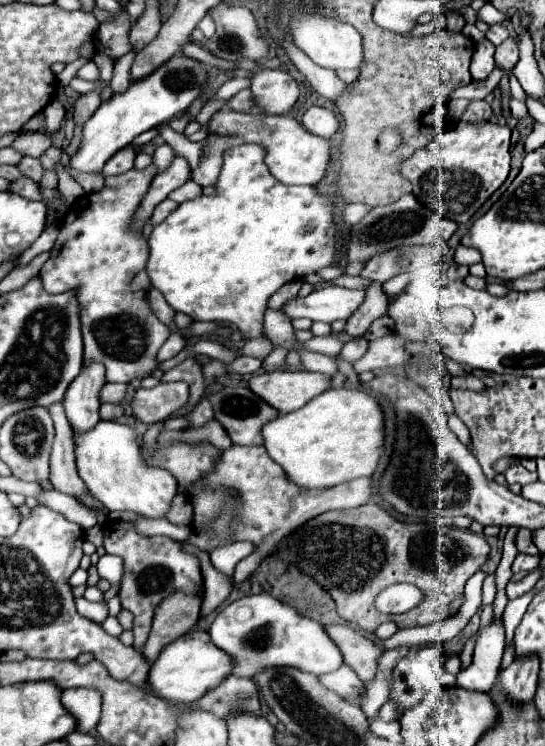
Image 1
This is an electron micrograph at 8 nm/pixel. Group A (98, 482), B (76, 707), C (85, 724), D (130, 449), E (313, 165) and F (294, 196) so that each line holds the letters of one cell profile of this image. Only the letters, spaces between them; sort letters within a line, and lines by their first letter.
A D
B C
E
F

